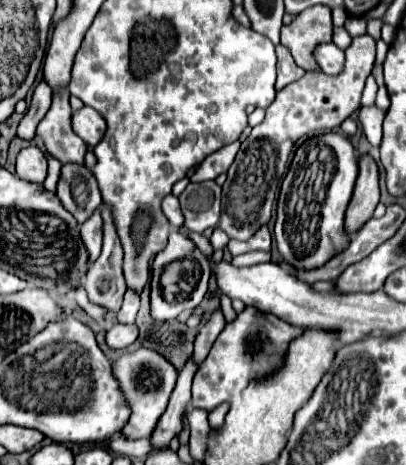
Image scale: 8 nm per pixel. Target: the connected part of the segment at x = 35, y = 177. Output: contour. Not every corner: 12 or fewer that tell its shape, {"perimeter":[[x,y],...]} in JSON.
{"perimeter":[[38,146],[20,150],[16,174],[44,182],[46,158]]}

